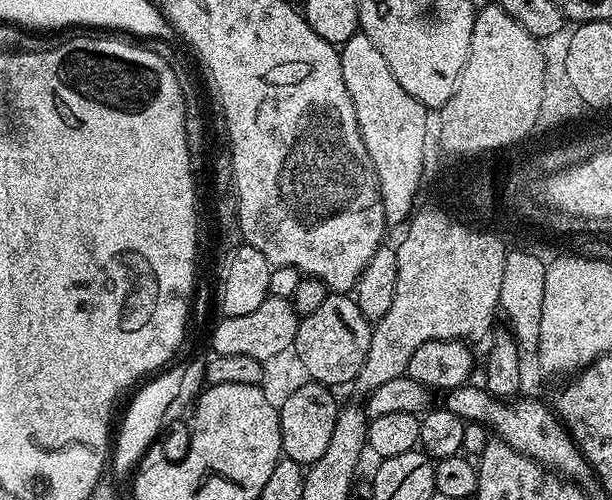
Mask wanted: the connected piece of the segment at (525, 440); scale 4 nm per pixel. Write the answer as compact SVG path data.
M463 385L454 388L445 396L445 406L456 413L463 421L482 423L497 438L503 439L512 449L516 449L522 455L541 463L543 467L565 477L570 481L582 481L587 474L591 474L592 468L586 462L586 458L574 442L565 422L557 414L554 415L542 403L534 399L522 399L514 397L510 400L501 400L483 389L481 386L470 387Z

